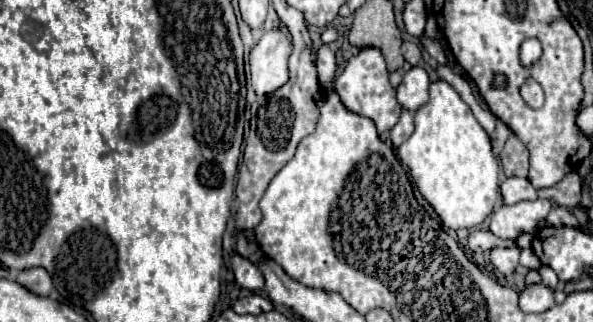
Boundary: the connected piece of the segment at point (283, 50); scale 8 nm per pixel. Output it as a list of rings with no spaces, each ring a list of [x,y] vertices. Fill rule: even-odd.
[[[269,30],[261,36],[249,54],[251,84],[255,94],[271,94],[279,90],[287,80],[287,60],[291,56],[291,40],[279,32]]]

